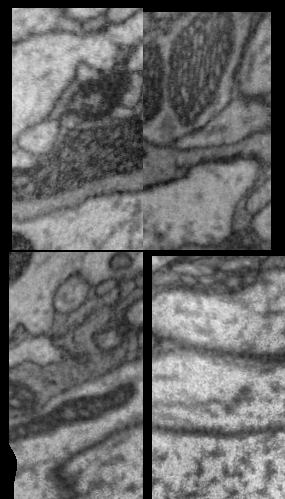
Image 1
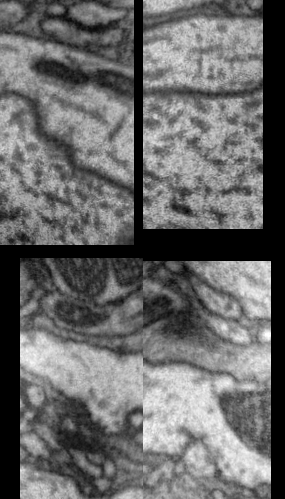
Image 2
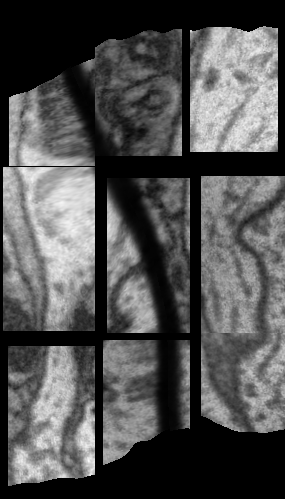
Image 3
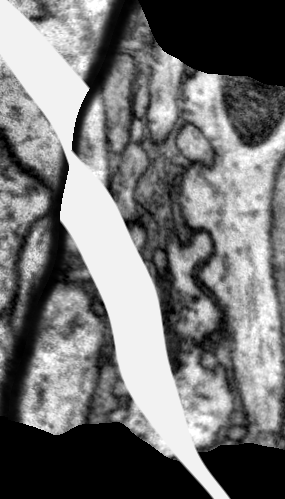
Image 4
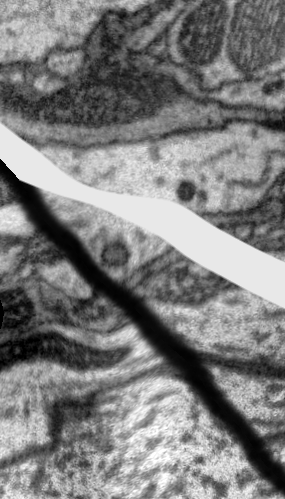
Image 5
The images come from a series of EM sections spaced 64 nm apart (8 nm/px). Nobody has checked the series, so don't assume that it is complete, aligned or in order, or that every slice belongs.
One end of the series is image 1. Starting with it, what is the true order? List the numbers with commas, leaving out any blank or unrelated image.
1, 5, 2, 4, 3

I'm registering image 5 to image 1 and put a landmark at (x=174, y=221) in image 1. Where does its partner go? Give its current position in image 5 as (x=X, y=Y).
(x=215, y=183)

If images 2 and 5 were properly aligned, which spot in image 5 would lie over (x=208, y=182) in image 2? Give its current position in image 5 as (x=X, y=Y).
(x=215, y=478)

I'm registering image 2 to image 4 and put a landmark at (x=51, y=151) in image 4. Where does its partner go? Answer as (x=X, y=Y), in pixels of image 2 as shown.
(x=52, y=103)

